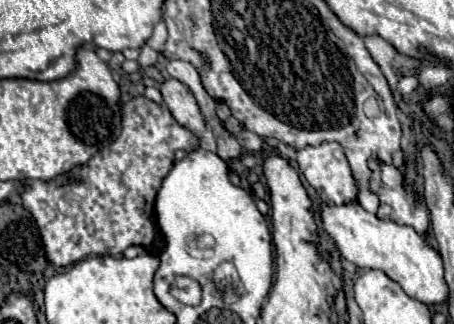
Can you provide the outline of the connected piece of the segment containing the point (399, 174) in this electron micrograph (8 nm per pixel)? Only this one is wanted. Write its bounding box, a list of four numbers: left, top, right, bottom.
[368,160,430,234]

